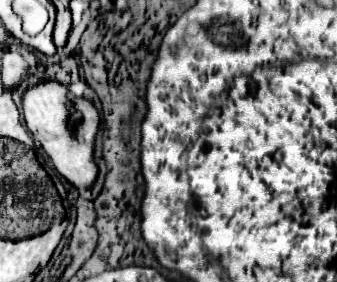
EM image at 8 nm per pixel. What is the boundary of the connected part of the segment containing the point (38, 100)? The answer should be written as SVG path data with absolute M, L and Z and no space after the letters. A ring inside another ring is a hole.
M42 81L36 85L28 85L22 95L22 107L24 107L24 121L30 133L40 141L46 155L52 159L56 171L66 177L70 185L76 189L92 189L98 177L98 165L94 159L94 145L96 145L96 133L100 127L100 113L94 107L92 101L78 97L78 103L74 103L76 109L82 113L82 121L76 127L76 135L72 139L72 123L68 121L68 109L64 103L64 87L56 81Z

